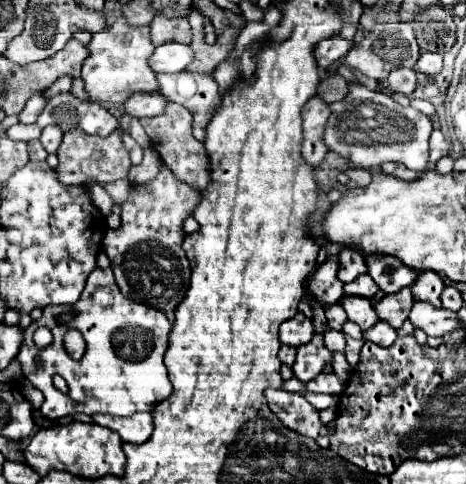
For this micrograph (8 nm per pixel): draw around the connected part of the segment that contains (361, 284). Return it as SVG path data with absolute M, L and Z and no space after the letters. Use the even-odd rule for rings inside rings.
M362 273L360 277L356 277L356 281L344 285L344 293L372 299L378 293L378 287L376 287L376 283L372 281L372 277L368 273Z

